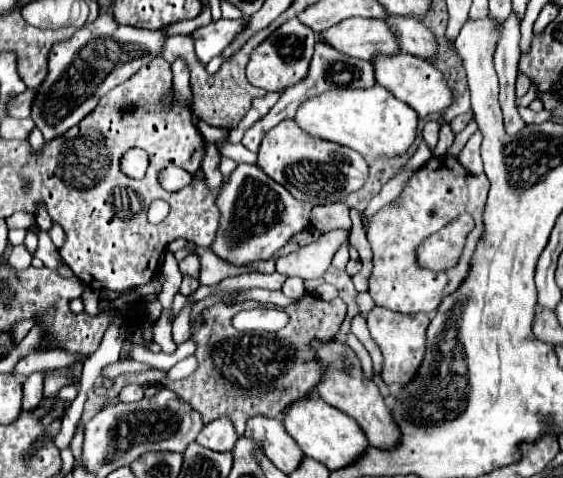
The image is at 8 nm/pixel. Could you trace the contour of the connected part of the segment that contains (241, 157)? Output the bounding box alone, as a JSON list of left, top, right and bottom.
[216,137,256,165]

